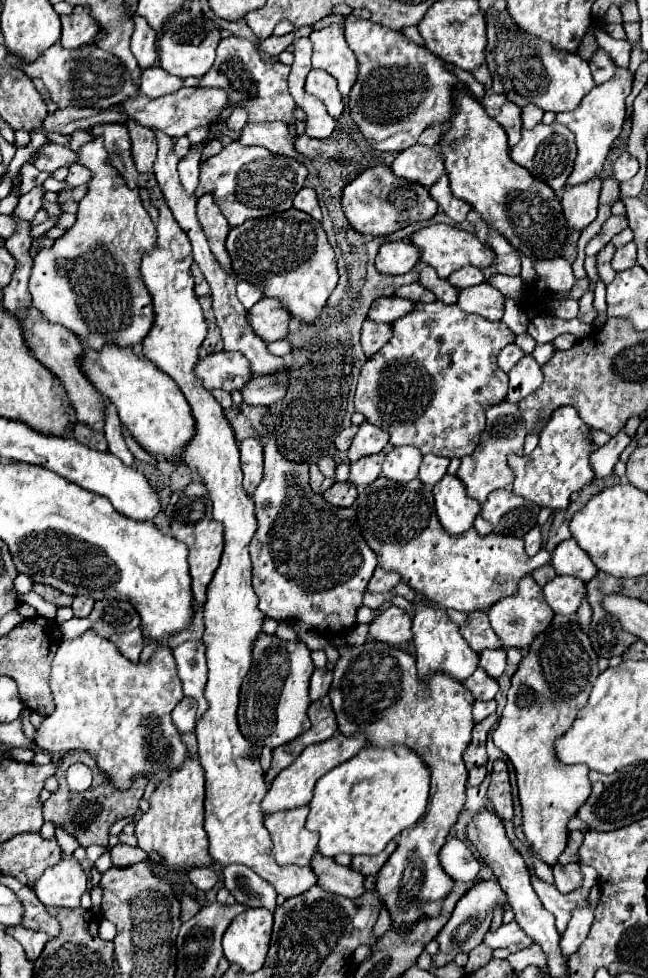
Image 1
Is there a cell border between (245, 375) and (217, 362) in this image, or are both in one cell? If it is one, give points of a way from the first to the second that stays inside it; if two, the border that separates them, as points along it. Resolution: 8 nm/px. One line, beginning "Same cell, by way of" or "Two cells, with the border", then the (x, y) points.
Same cell, by way of (232, 367)

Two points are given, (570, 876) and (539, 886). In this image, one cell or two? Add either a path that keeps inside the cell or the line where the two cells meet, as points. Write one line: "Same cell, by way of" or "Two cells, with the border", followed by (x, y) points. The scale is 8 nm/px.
Two cells, with the border (557, 885), (560, 893), (563, 894), (573, 893), (576, 889), (580, 889), (583, 885), (583, 874), (580, 864)

